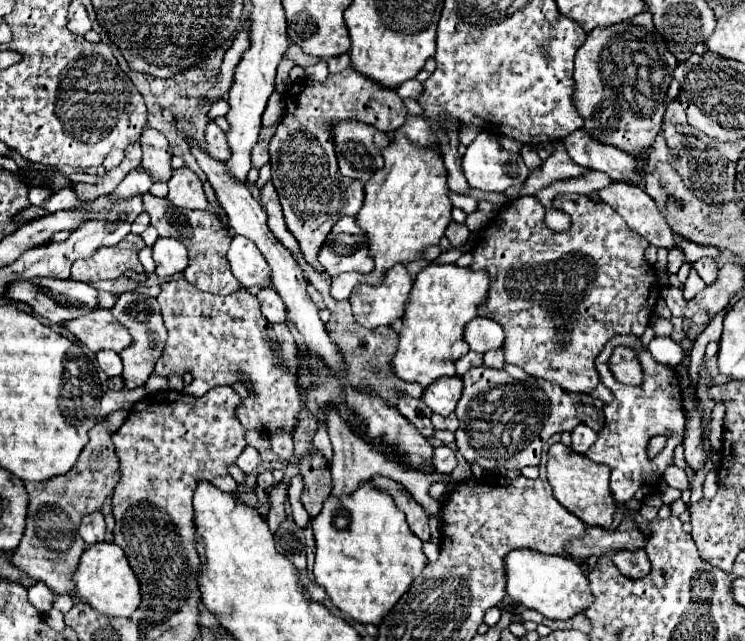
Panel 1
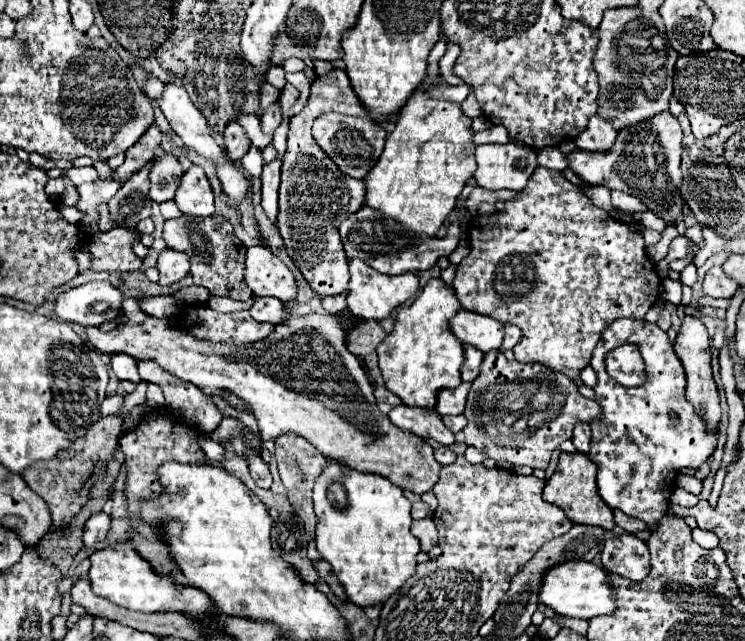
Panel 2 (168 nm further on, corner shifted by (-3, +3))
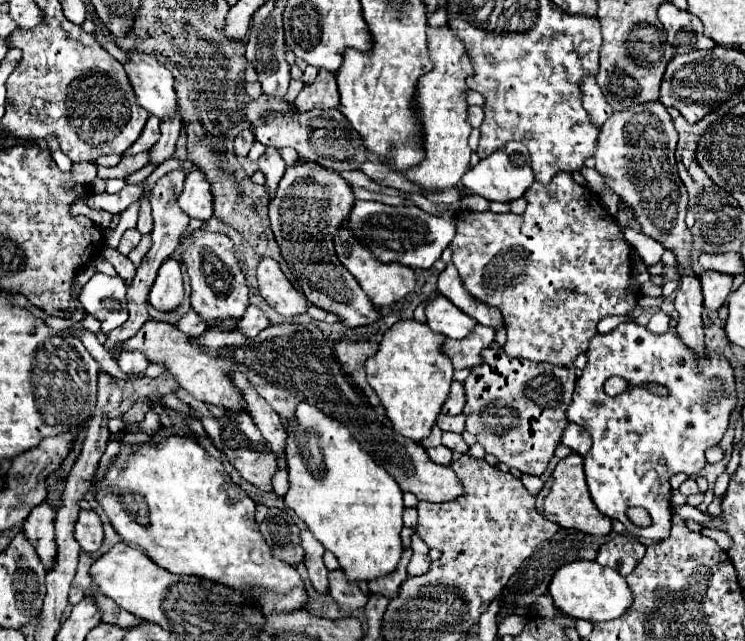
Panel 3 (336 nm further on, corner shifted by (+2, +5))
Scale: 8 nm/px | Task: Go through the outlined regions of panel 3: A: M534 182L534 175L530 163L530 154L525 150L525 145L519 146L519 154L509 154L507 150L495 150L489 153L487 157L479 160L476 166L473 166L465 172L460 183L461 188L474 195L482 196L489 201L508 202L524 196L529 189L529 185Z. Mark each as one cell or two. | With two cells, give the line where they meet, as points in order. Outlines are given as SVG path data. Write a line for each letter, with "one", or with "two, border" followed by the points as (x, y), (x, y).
A: one

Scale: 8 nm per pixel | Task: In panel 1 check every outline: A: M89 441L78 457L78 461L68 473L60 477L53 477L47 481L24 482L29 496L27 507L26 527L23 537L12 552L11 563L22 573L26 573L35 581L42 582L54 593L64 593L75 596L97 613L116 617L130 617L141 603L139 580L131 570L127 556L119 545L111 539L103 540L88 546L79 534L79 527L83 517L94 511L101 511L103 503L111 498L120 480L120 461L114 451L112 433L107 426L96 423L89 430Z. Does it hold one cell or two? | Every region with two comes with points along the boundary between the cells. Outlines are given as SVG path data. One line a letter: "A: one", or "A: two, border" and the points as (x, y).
A: two, border (87, 545), (80, 554), (71, 573), (74, 595)

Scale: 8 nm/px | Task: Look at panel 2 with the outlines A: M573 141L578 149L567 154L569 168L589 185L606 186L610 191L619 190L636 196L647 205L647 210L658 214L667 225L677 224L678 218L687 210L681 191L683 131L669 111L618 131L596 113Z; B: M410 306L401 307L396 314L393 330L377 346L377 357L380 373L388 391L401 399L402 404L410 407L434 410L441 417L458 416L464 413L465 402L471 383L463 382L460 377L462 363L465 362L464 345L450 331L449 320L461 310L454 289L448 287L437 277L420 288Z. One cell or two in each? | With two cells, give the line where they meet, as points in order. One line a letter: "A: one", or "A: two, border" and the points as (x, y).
A: two, border (617, 131), (613, 145), (608, 149), (601, 151), (578, 149)
B: two, border (462, 380), (455, 387), (443, 389), (437, 395), (435, 408)

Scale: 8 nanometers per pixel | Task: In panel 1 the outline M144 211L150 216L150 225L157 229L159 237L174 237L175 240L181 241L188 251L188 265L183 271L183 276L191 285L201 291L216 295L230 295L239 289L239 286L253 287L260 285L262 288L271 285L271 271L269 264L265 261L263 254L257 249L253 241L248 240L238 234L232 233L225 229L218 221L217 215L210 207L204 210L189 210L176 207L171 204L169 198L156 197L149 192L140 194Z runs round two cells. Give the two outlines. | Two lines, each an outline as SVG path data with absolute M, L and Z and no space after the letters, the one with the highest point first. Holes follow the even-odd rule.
M149 192L140 194L140 197L144 211L150 216L150 225L157 229L159 237L174 237L185 245L188 251L188 265L183 271L183 276L191 285L216 295L230 295L239 289L240 283L236 281L227 262L227 251L234 233L221 226L211 207L204 210L183 209L171 204L169 198L162 199Z
M234 234L227 251L227 262L240 286L249 288L258 284L266 288L271 285L269 264L253 241Z

